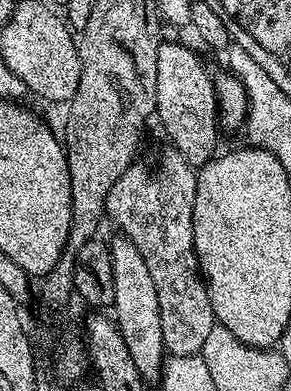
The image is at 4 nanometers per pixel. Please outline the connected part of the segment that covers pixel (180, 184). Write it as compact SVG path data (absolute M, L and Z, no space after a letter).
M173 148L159 158L159 174L150 174L140 164L132 164L109 188L107 197L106 217L116 226L118 233L133 244L137 244L137 252L145 256L145 264L153 276L153 284L157 284L157 304L161 304L161 332L163 343L168 355L189 357L198 355L202 351L205 340L209 340L209 332L215 327L215 313L207 295L207 283L199 273L199 261L193 244L193 204L197 196L197 180L199 179L196 167L191 166Z

